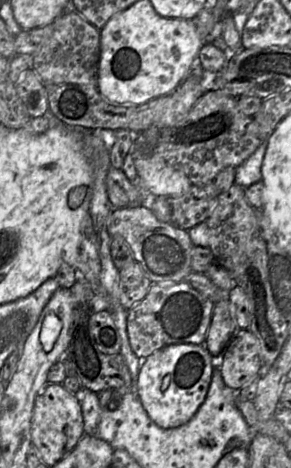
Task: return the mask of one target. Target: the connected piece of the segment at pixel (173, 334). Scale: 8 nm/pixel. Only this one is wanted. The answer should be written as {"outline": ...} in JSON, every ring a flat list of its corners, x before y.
{"outline":[[184,281,152,283,145,298,128,310,127,333,133,352,146,359,171,344,204,345,214,306]]}

